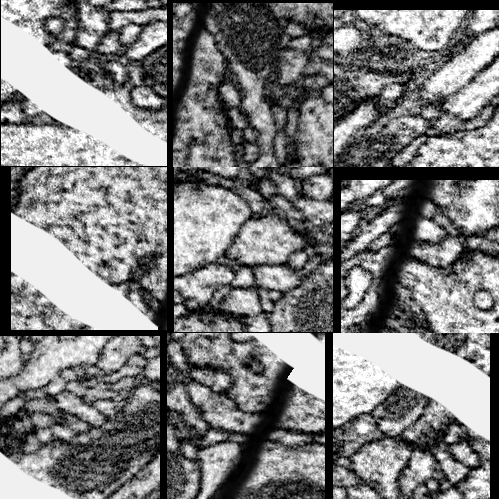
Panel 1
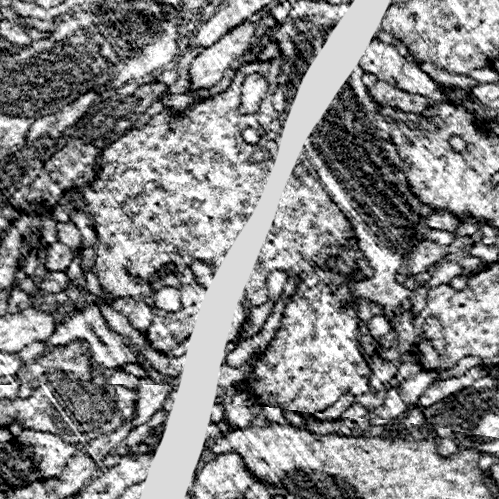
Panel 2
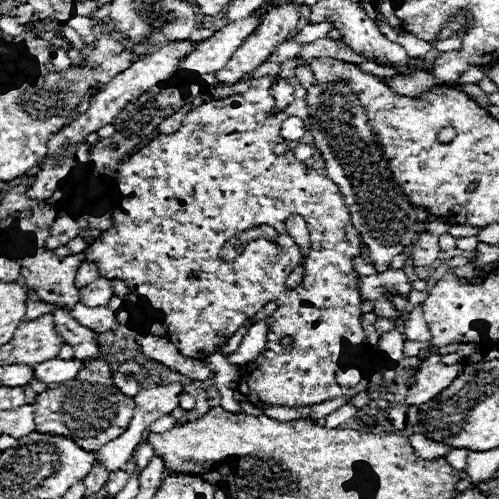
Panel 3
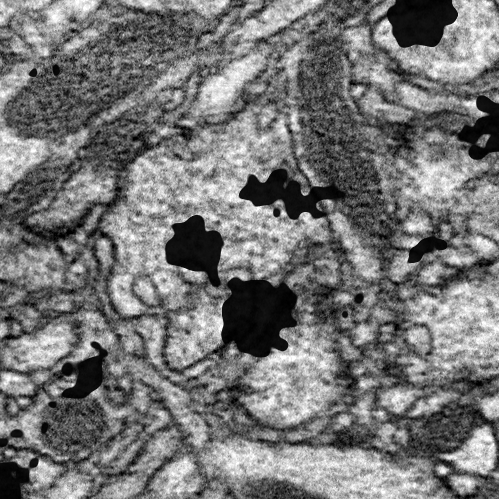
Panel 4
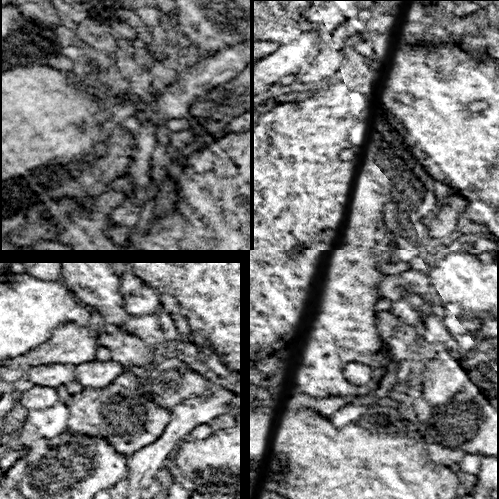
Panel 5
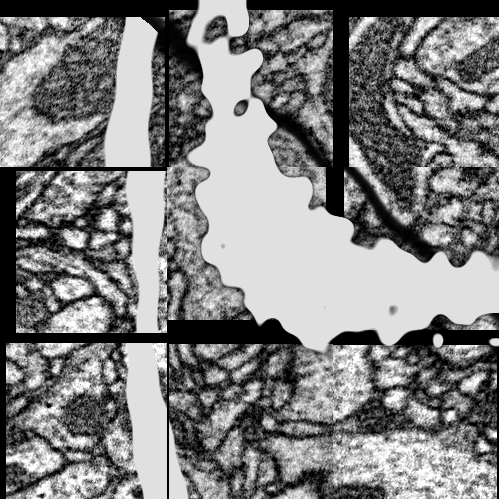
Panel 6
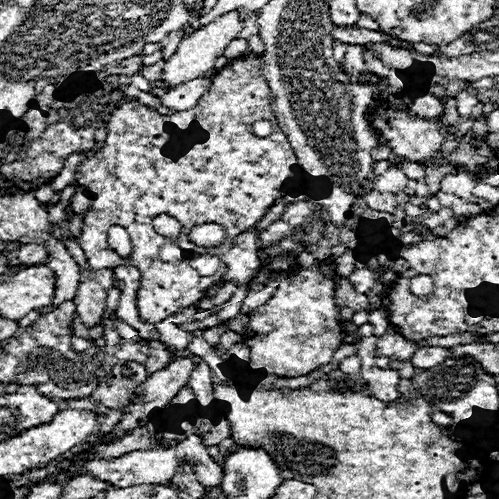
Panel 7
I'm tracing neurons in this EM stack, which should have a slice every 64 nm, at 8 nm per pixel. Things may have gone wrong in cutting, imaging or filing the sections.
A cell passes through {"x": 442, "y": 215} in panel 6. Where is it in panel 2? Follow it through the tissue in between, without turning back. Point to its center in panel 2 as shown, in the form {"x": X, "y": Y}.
{"x": 443, "y": 221}

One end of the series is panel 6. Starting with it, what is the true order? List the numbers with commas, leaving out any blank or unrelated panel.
6, 7, 4, 2, 1, 3, 5

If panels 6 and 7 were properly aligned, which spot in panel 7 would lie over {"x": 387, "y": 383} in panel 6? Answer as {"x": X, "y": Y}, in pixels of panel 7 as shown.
{"x": 346, "y": 349}

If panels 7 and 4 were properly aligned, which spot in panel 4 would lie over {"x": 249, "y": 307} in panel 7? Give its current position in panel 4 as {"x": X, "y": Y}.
{"x": 246, "y": 363}

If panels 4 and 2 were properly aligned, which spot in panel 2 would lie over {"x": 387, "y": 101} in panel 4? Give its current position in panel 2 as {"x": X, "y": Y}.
{"x": 399, "y": 90}

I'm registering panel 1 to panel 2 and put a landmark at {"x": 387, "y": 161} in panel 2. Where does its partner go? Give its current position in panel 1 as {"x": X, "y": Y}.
{"x": 419, "y": 321}

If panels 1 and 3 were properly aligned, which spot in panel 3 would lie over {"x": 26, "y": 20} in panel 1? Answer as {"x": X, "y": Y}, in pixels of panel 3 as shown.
{"x": 325, "y": 371}

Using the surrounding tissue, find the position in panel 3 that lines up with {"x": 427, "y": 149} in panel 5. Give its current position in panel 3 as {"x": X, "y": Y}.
{"x": 407, "y": 178}

